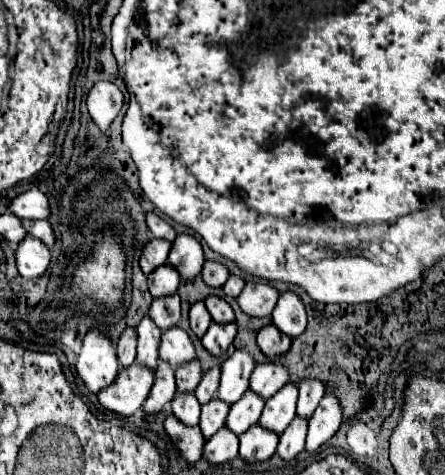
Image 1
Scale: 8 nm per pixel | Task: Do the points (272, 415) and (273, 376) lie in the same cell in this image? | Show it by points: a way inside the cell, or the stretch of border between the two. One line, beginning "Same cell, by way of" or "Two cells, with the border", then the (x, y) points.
Two cells, with the border (266, 401), (272, 398), (273, 394), (277, 393), (277, 390), (280, 390), (290, 381)

